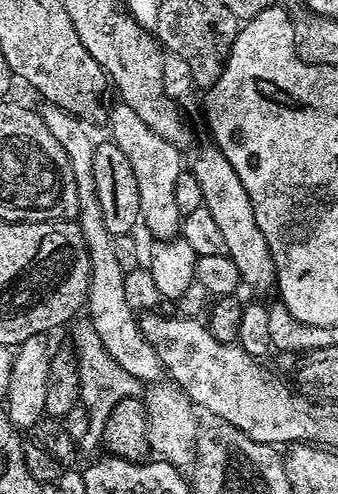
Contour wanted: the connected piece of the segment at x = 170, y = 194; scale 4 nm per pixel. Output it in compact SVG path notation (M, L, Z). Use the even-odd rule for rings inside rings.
M121 102L115 103L108 112L109 139L120 150L124 150L124 158L132 162L132 170L136 174L136 186L140 186L140 217L141 223L146 224L148 231L154 235L155 241L173 240L179 235L182 215L176 206L176 178L184 170L184 156L180 153L179 145L168 142L156 134L156 130L148 130L144 121L132 106Z

